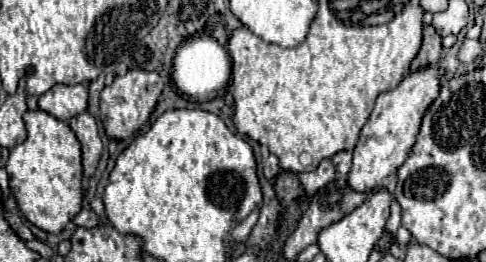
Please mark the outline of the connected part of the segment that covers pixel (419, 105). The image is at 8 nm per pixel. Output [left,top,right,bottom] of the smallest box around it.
[348,67,442,193]

